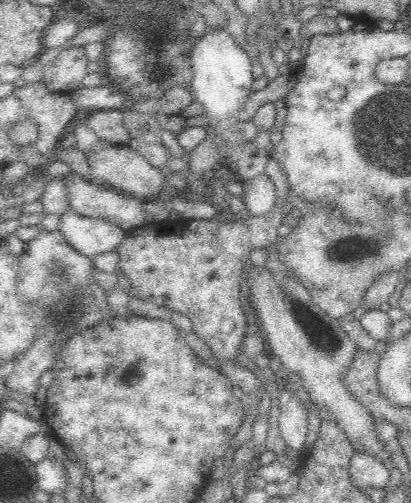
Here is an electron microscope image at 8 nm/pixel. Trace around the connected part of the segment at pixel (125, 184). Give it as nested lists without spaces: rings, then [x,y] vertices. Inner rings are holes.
[[[96,141],[93,149],[85,156],[98,183],[103,183],[111,189],[136,199],[140,198],[146,202],[155,201],[165,184],[165,174],[162,169],[152,166],[130,145],[113,145]]]

